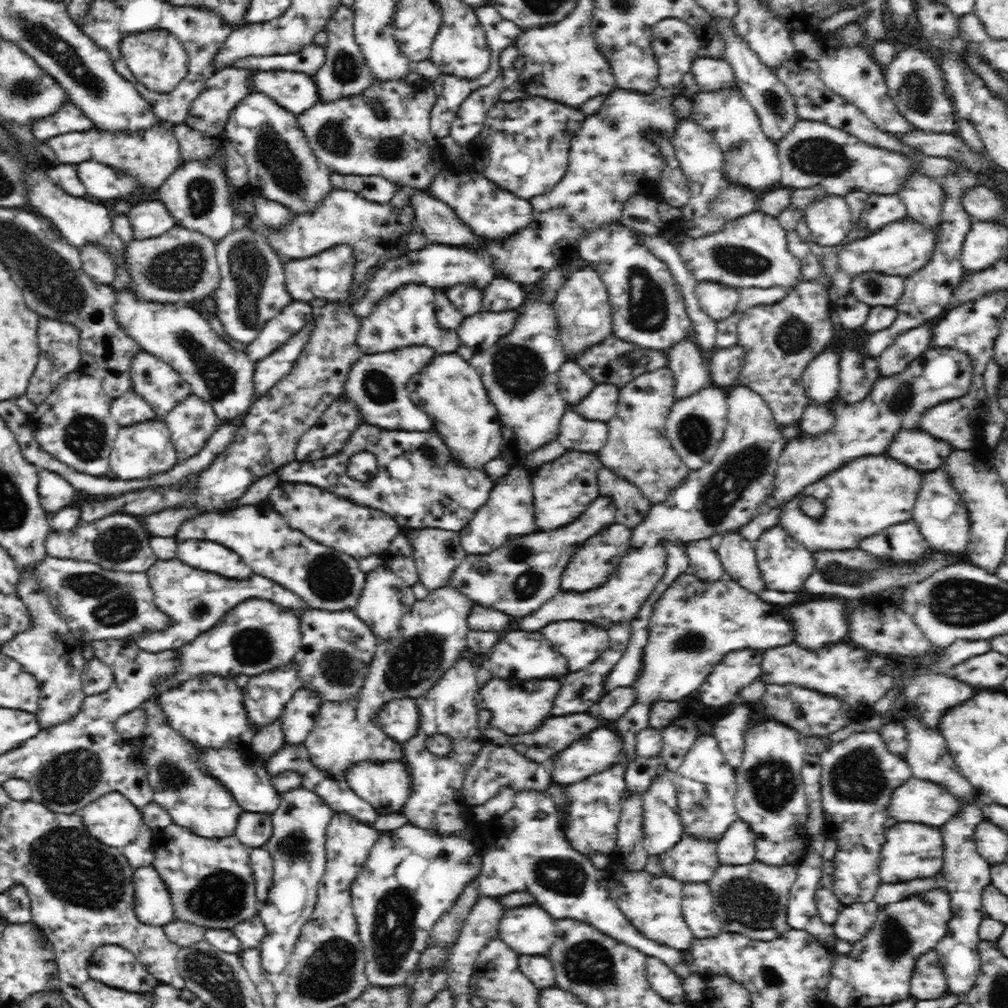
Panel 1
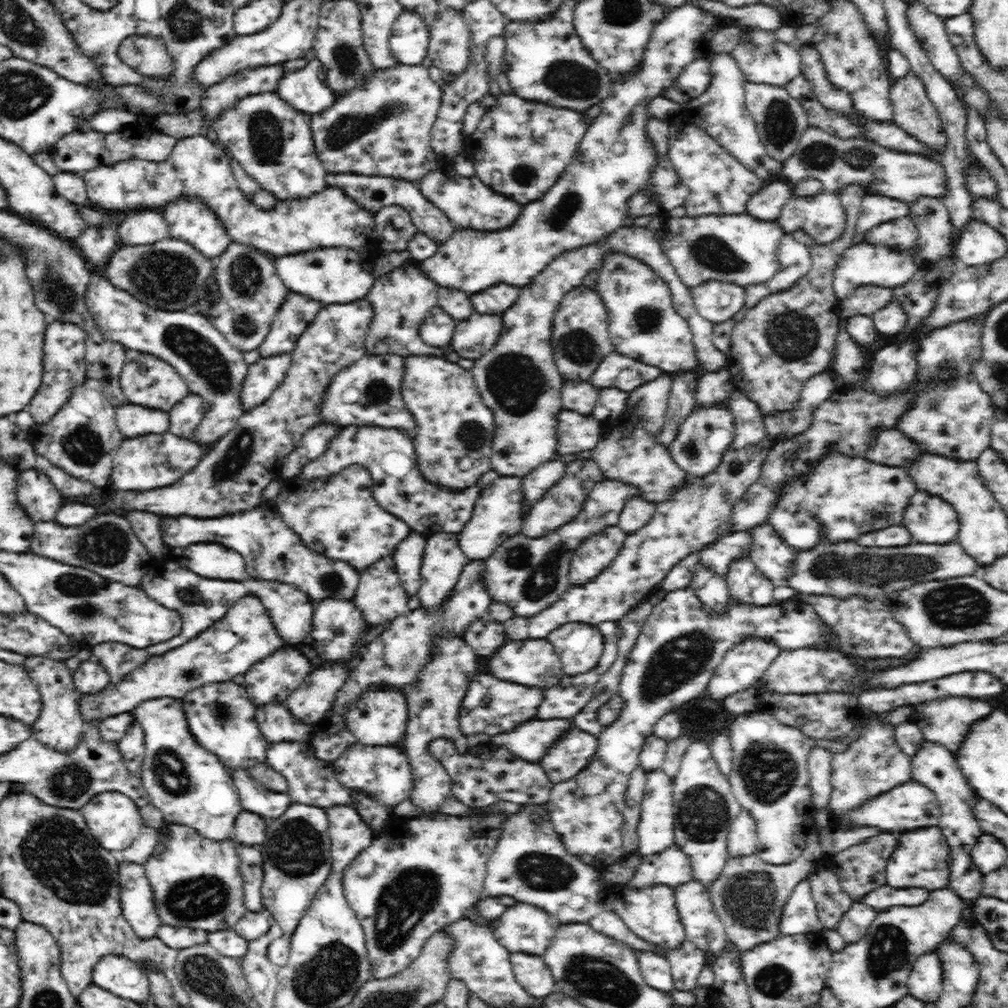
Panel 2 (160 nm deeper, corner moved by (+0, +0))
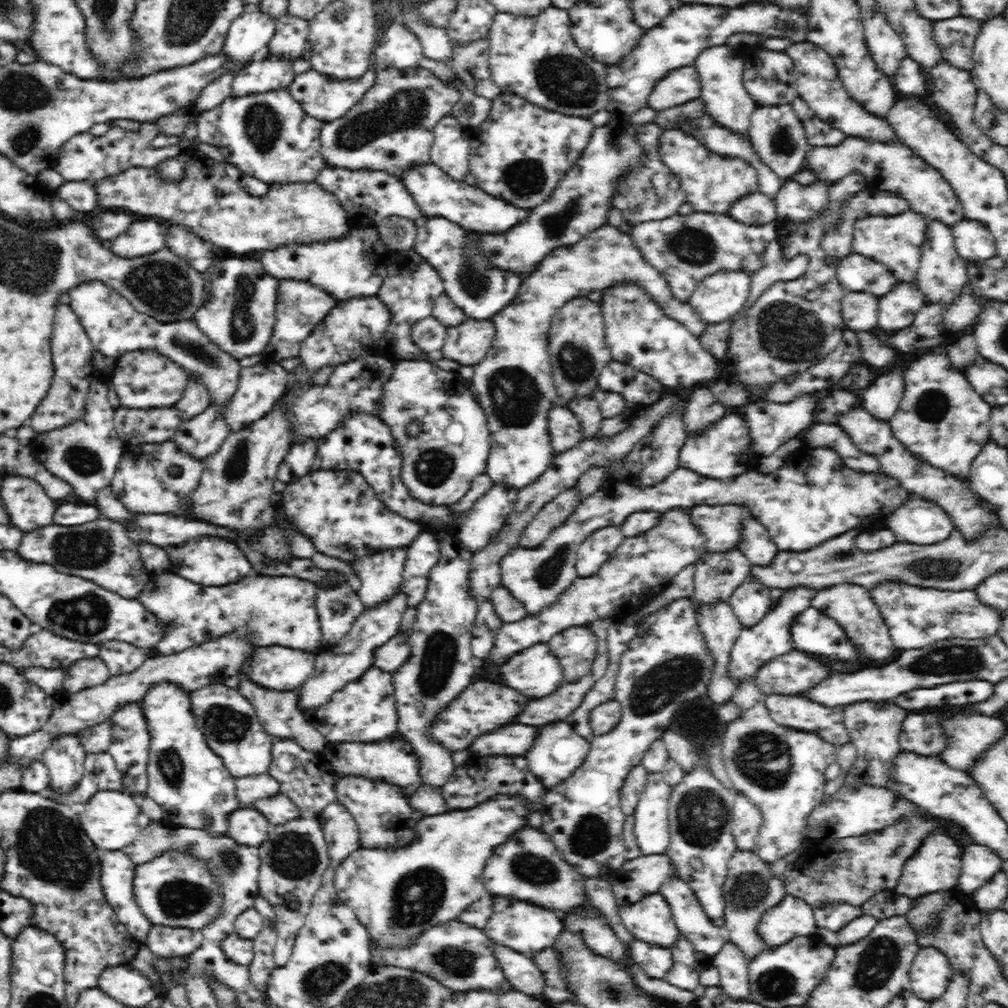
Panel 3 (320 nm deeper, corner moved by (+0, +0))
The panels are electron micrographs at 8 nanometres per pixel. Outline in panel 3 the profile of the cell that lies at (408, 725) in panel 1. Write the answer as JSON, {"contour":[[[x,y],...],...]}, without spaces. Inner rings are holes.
{"contour":[[[369,668],[362,676],[337,691],[338,696],[312,711],[302,709],[302,716],[330,742],[376,742],[397,737],[397,712],[390,672]]]}

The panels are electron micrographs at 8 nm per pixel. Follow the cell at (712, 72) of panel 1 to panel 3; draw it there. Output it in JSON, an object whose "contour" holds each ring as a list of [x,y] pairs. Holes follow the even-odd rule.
{"contour":[[[692,65],[675,69],[668,73],[667,76],[664,76],[660,81],[656,82],[654,91],[647,99],[647,107],[653,111],[664,111],[698,99],[701,94],[700,81],[697,69]]]}

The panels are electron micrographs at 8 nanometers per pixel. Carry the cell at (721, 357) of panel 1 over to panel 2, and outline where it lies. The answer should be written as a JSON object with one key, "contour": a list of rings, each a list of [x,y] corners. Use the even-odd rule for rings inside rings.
{"contour":[[[727,368],[718,372],[701,372],[696,384],[696,406],[709,407],[714,404],[726,405],[734,390]]]}

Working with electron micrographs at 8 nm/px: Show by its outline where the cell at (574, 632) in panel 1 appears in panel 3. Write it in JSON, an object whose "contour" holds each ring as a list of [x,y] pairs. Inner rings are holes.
{"contour":[[[588,626],[567,628],[548,642],[564,668],[564,680],[578,680],[589,672],[597,656],[597,638]]]}

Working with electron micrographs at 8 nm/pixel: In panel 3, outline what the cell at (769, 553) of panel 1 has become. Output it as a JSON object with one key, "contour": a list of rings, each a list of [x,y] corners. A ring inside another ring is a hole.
{"contour":[[[754,518],[747,519],[741,527],[741,540],[737,548],[756,566],[768,566],[779,549],[770,539],[769,531]]]}

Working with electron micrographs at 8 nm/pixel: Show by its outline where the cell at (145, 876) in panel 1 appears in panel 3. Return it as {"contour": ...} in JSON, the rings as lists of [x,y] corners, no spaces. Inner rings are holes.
{"contour":[[[122,850],[120,852],[102,852],[102,854],[98,854],[98,860],[104,862],[102,864],[102,890],[106,900],[114,909],[119,922],[126,925],[133,938],[144,943],[146,934],[148,934],[153,924],[138,909],[138,903],[134,899],[133,880],[137,864],[134,864],[134,861],[130,860],[130,857]]]}

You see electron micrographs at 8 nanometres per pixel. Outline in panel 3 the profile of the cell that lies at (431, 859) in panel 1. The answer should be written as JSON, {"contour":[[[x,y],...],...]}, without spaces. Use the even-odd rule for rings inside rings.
{"contour":[[[496,794],[494,797],[480,802],[480,804],[472,808],[445,811],[436,815],[426,815],[417,822],[414,840],[409,845],[398,847],[397,849],[396,847],[390,847],[389,849],[360,848],[352,852],[349,858],[344,859],[334,868],[332,880],[334,881],[333,885],[335,886],[337,896],[346,906],[349,906],[354,911],[358,920],[367,928],[371,940],[374,942],[373,946],[377,947],[377,944],[379,944],[382,947],[410,947],[410,944],[413,944],[413,941],[417,940],[422,935],[422,932],[426,931],[426,928],[457,920],[457,917],[470,907],[470,904],[473,904],[476,900],[480,900],[482,896],[488,893],[485,889],[483,879],[483,871],[486,863],[494,850],[498,846],[501,846],[501,844],[504,844],[514,834],[514,831],[528,824],[528,814],[530,814],[530,806],[532,804],[535,803],[524,799],[524,797],[520,797],[520,795]]]}

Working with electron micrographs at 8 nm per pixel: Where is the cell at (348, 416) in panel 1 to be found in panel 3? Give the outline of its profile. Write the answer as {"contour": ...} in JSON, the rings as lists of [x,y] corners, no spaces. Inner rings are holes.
{"contour":[[[304,439],[301,443],[292,444],[282,464],[276,472],[277,479],[283,483],[291,483],[295,479],[306,476],[313,470],[316,458],[316,439]]]}

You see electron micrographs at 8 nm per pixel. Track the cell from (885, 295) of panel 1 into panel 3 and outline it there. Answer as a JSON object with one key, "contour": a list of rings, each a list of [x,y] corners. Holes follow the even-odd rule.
{"contour":[[[849,292],[841,302],[841,316],[855,333],[877,331],[879,297],[869,292]]]}

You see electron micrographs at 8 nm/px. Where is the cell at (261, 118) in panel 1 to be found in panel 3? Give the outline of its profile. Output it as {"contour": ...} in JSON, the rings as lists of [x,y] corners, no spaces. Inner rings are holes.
{"contour":[[[289,88],[231,97],[216,108],[202,112],[196,119],[195,134],[202,143],[216,146],[228,163],[268,185],[315,182],[318,174],[326,167],[319,139],[324,122],[306,114],[290,95]]]}

